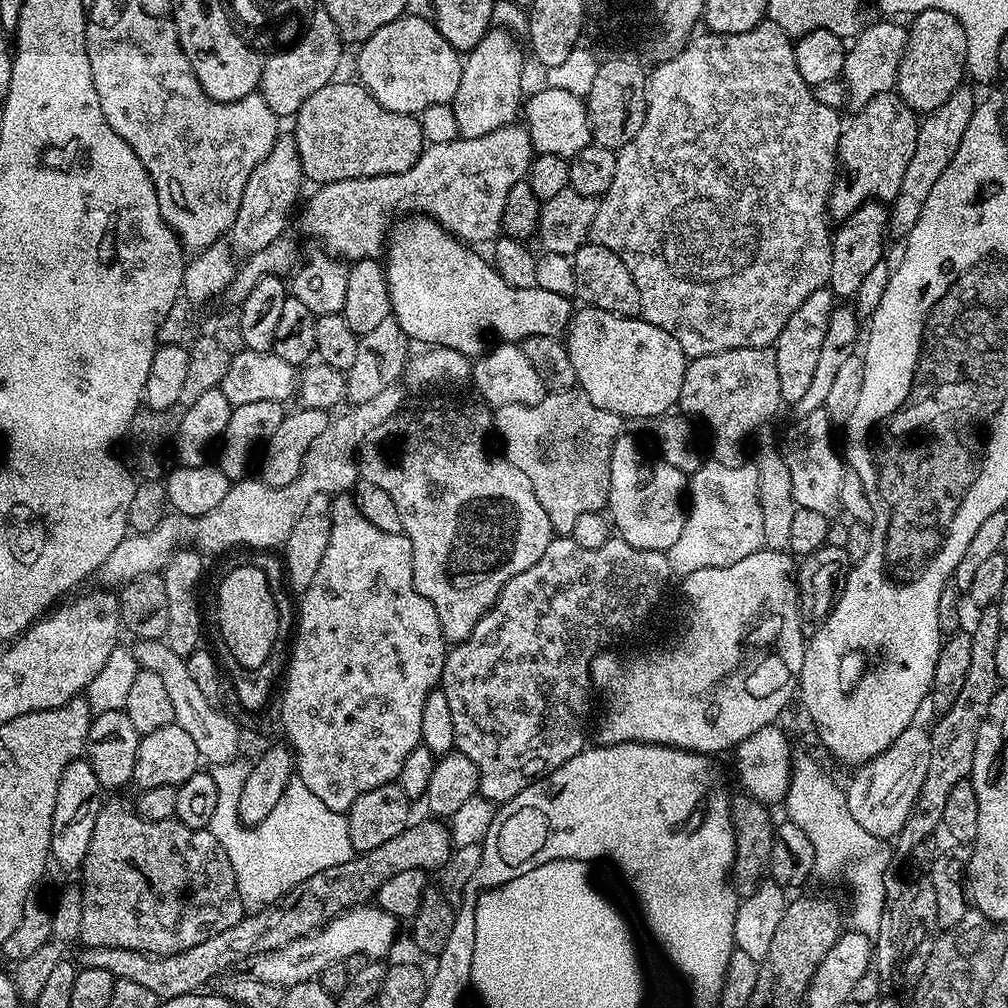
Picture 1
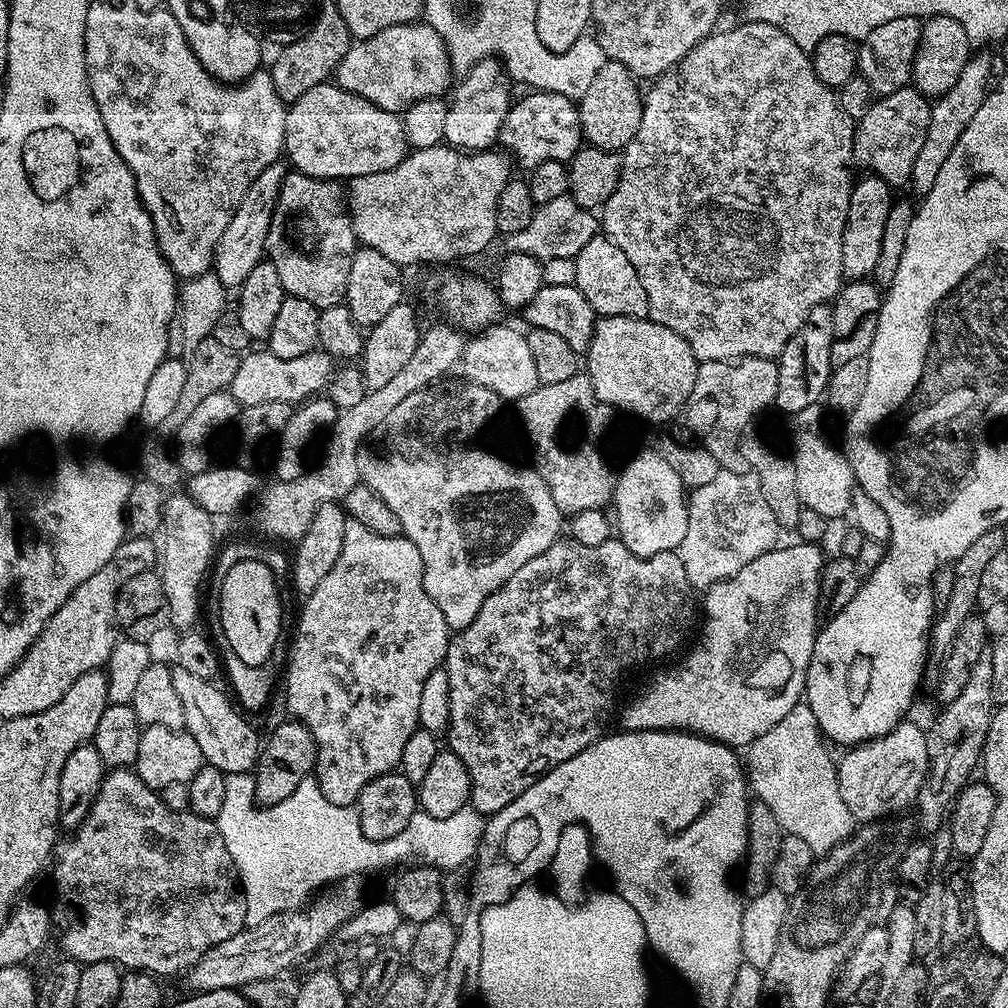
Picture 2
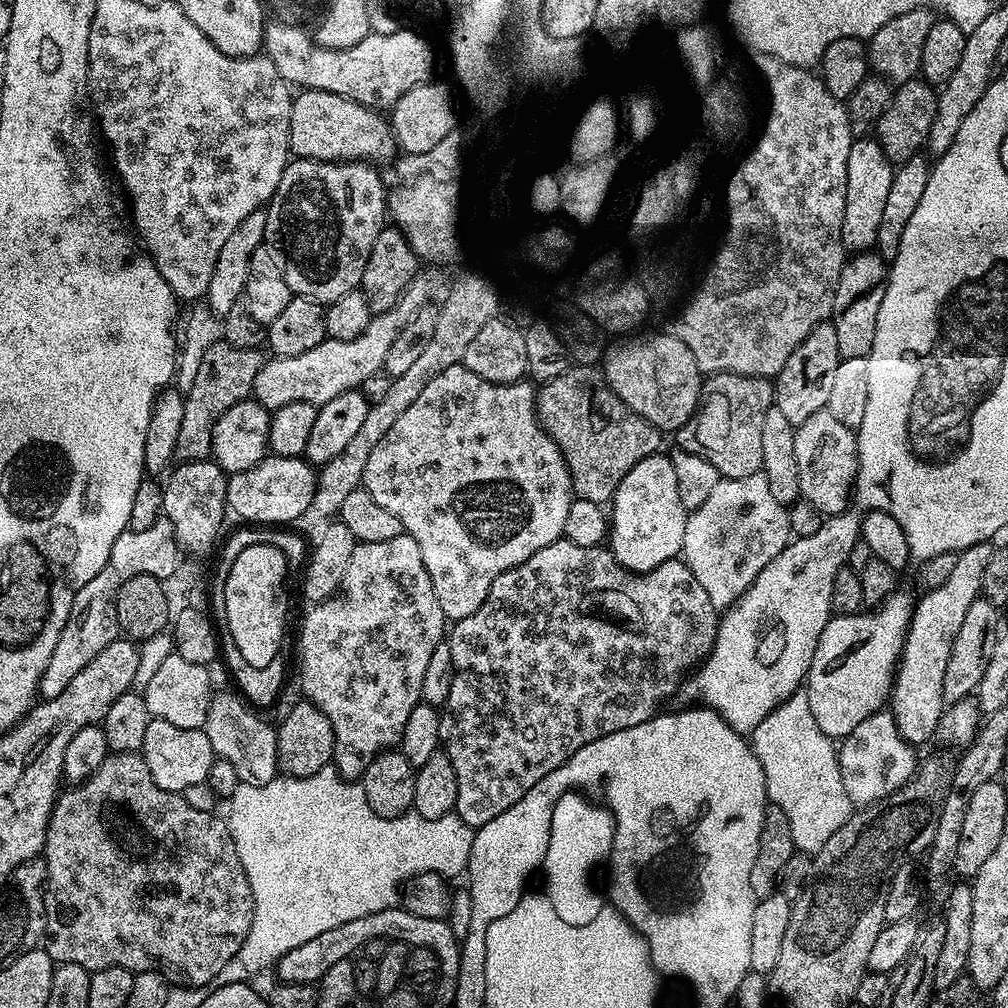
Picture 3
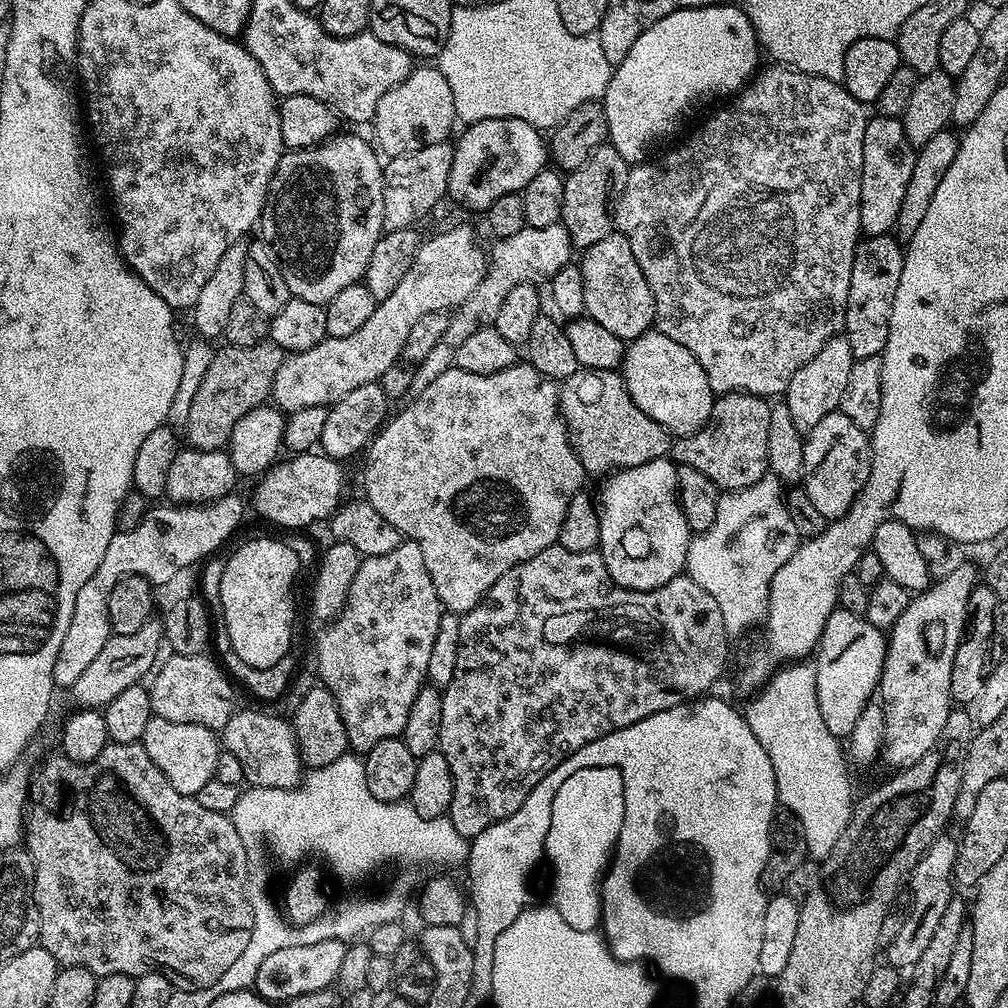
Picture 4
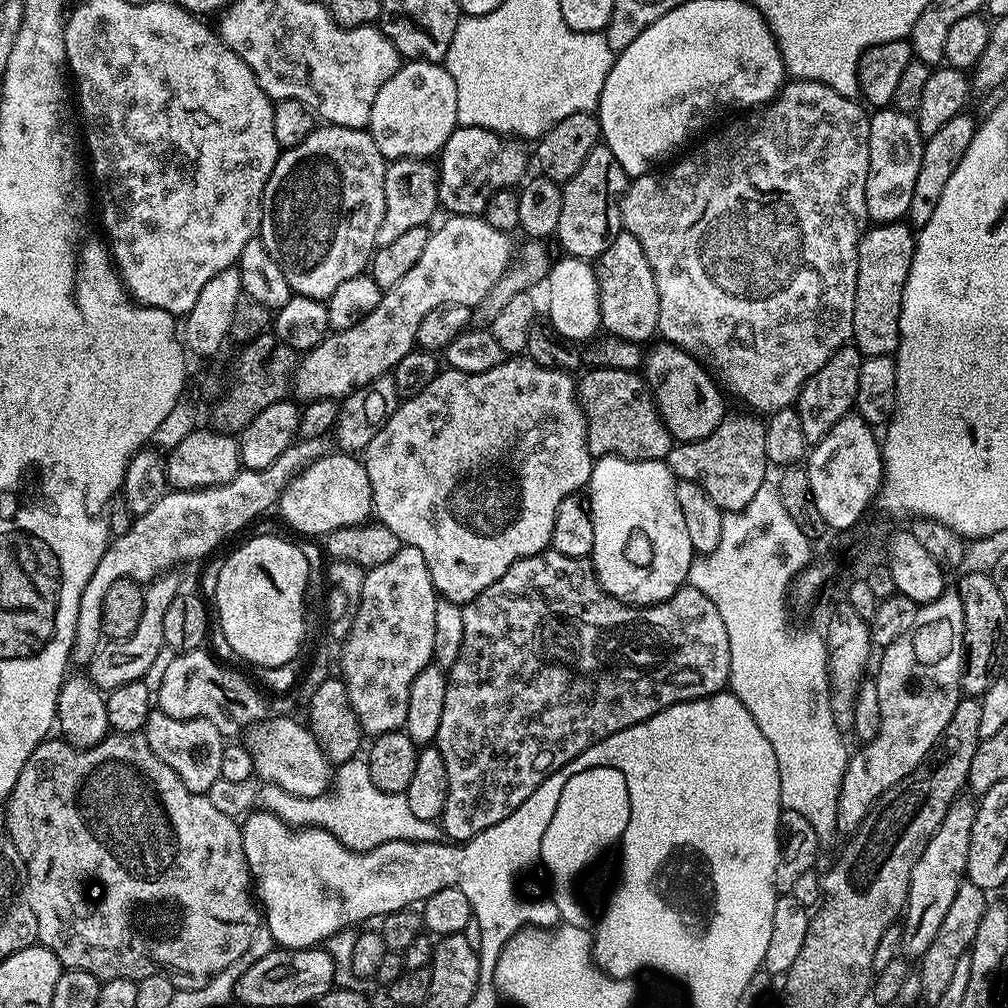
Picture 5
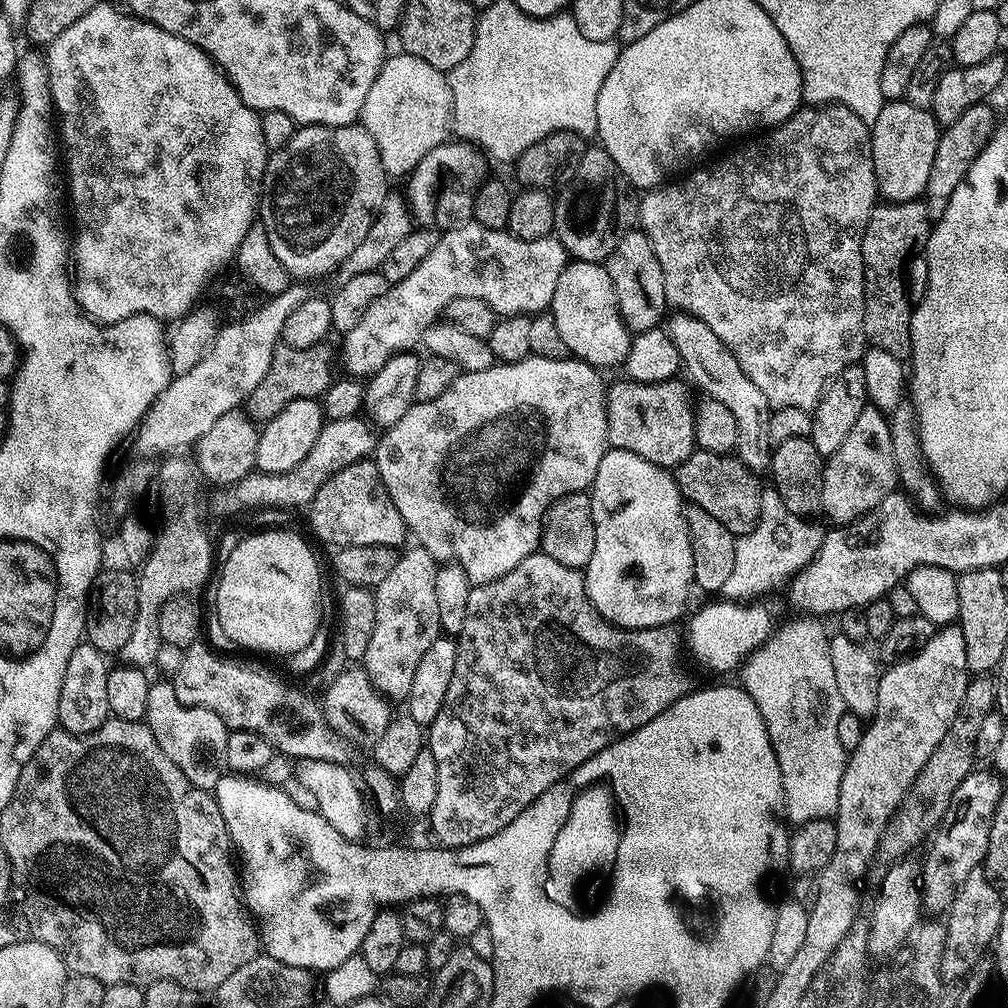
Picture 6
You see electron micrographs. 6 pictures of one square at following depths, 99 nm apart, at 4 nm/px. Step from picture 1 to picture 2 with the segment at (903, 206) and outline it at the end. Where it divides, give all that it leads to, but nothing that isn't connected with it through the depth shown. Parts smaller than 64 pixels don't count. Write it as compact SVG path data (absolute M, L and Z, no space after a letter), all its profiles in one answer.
M987 51L977 52L980 52L977 56L976 53L969 55L962 74L958 74L958 82L954 82L954 86L950 86L950 90L946 90L946 94L939 96L932 104L930 126L926 126L926 138L918 150L918 159L914 162L910 181L910 188L917 192L917 197L923 198L930 190L930 186L938 182L938 174L942 171L946 158L950 158L954 146L958 146L958 138L962 138L962 130L970 126L970 118L974 118L978 106L982 106L982 102L988 97L990 91L988 75L992 72L992 60L984 53Z

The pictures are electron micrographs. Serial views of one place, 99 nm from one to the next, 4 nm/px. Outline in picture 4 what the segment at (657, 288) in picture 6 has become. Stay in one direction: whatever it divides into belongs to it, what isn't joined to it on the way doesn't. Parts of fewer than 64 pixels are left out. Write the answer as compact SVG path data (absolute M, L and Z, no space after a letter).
M621 232L606 234L594 246L583 249L578 267L581 272L582 290L584 291L584 309L591 320L598 326L610 330L618 339L625 342L637 340L643 332L649 331L656 322L656 303L650 290L650 282L646 282L646 274L642 274L642 266L634 259L634 250L630 250L630 242Z

